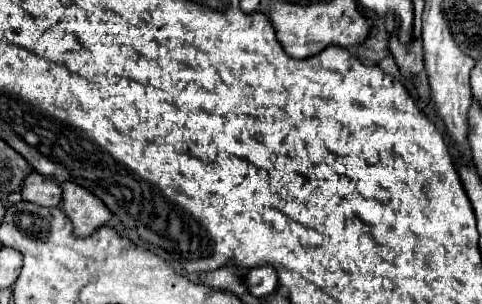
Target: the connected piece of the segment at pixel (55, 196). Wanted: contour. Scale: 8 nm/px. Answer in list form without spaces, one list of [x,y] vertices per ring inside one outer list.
[[[31,172],[23,184],[23,200],[39,204],[39,206],[59,206],[61,204],[61,186],[55,180],[47,180],[47,176],[39,172]]]

